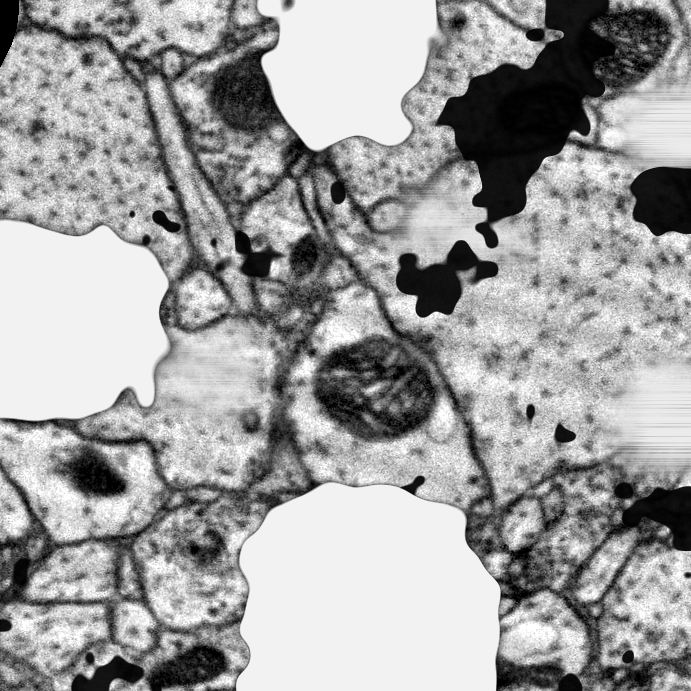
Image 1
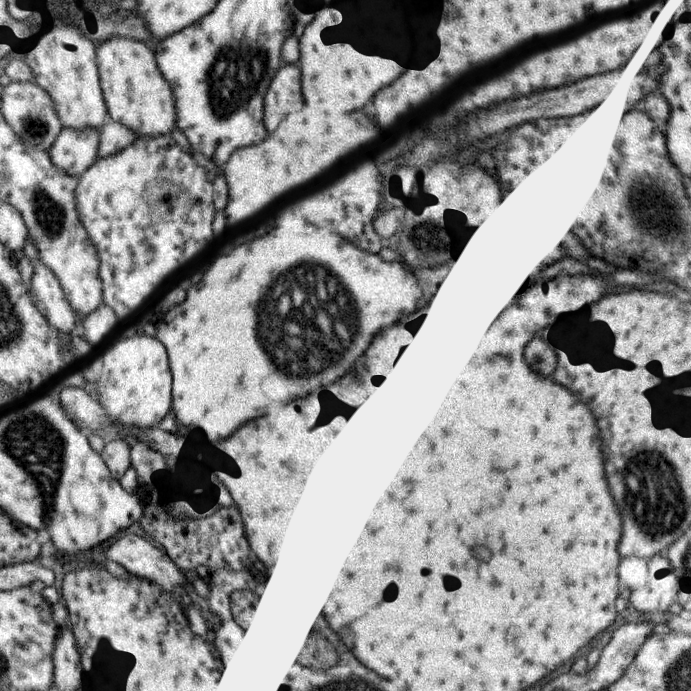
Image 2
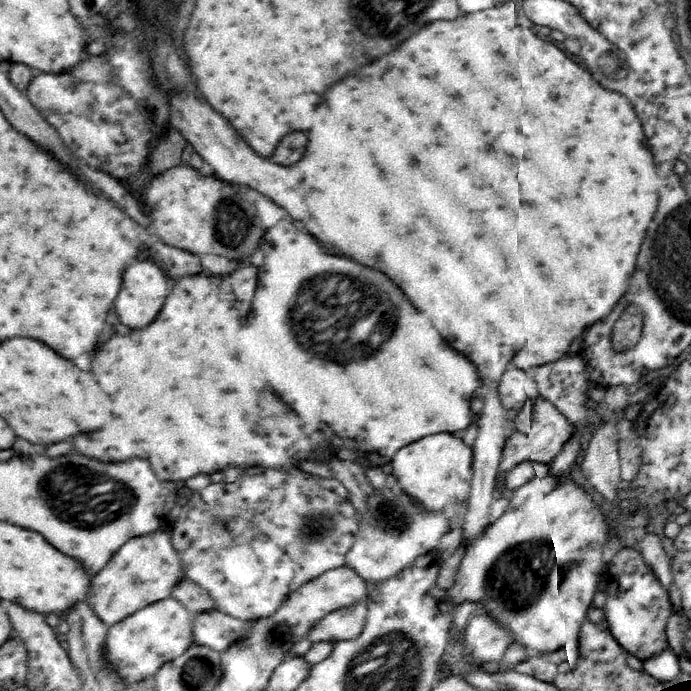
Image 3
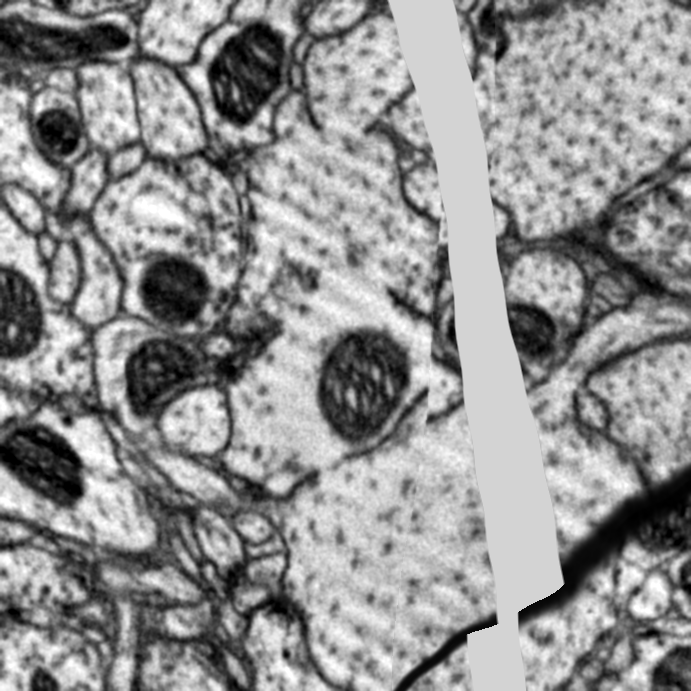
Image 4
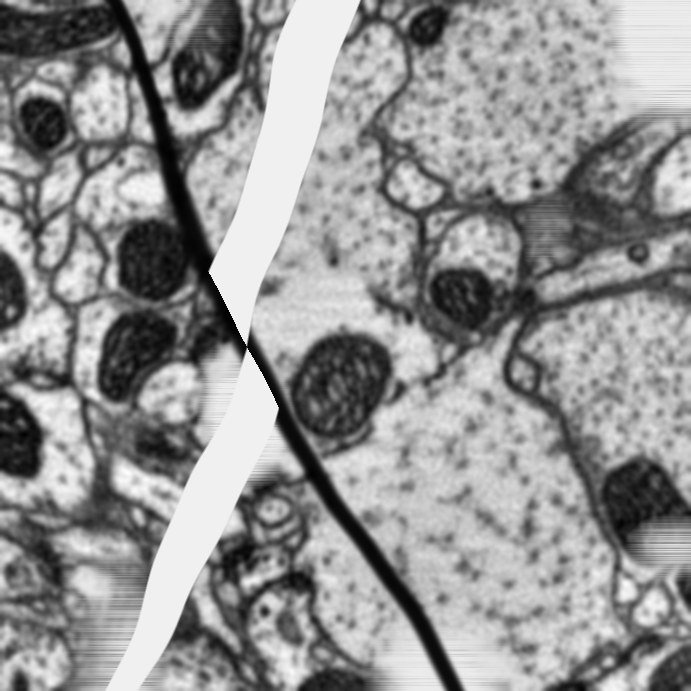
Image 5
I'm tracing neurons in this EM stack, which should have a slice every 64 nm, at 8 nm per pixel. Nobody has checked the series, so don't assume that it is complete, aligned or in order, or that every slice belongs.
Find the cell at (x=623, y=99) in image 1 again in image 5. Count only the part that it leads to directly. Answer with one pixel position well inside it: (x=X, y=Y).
(x=654, y=608)

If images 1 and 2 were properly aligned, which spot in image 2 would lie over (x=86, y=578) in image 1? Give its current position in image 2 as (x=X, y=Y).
(x=124, y=86)

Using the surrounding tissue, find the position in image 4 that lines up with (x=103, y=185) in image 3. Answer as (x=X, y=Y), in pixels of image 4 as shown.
(x=591, y=213)

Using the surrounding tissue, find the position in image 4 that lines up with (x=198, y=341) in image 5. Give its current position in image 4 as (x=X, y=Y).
(x=223, y=373)

